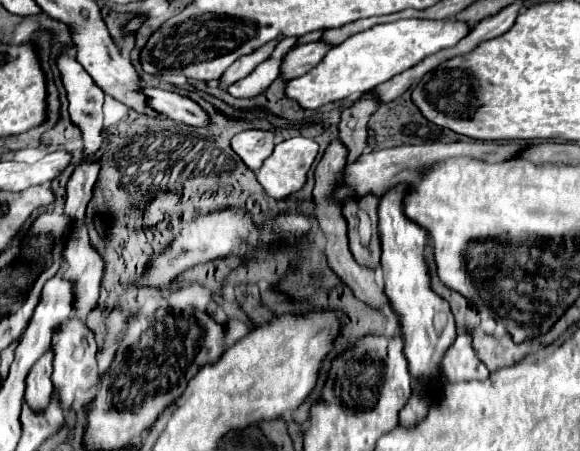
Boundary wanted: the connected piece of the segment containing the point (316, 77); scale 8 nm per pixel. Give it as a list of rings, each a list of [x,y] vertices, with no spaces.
[[[455,17],[447,19],[399,19],[385,25],[375,25],[363,33],[351,35],[341,45],[333,47],[313,69],[313,73],[305,73],[287,83],[287,95],[295,99],[303,109],[319,109],[321,105],[343,101],[349,97],[359,97],[361,93],[371,91],[379,83],[391,79],[397,73],[417,65],[427,55],[437,53],[441,49],[457,45],[461,37],[469,33],[469,25],[465,21],[457,21]]]

